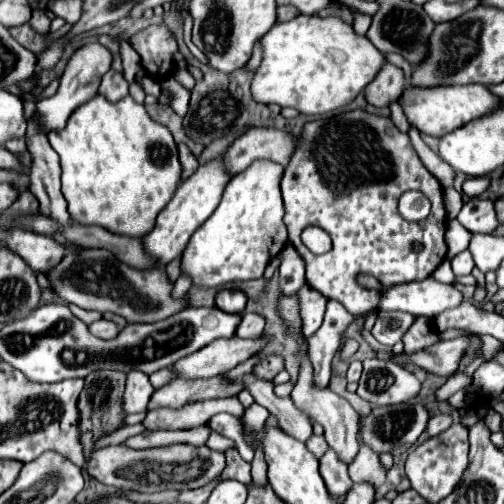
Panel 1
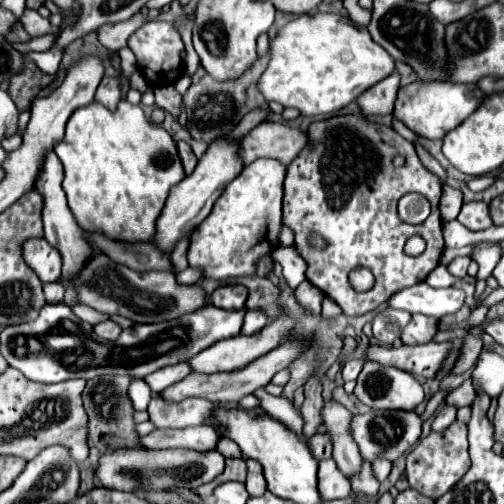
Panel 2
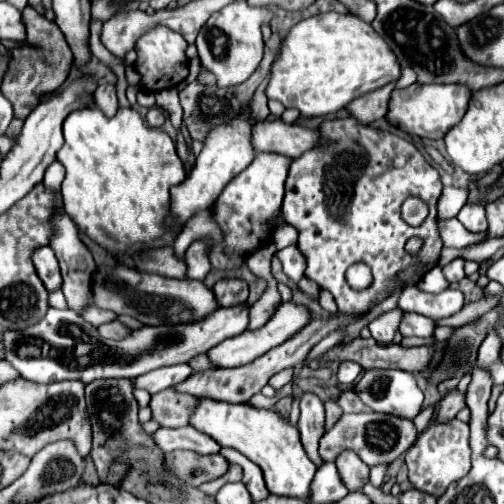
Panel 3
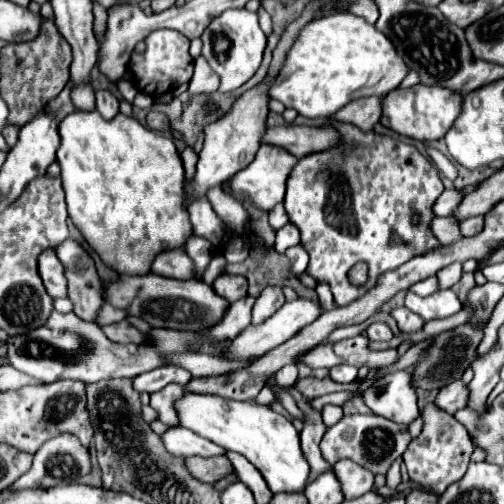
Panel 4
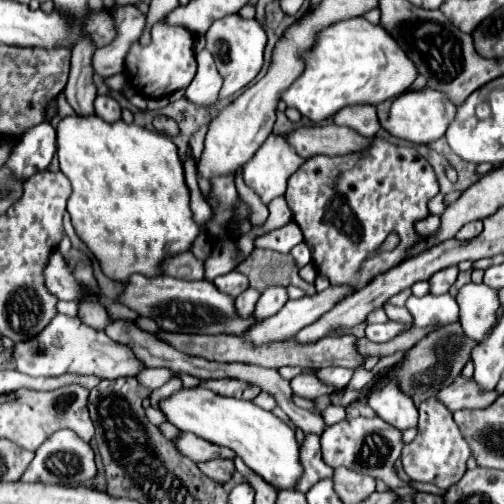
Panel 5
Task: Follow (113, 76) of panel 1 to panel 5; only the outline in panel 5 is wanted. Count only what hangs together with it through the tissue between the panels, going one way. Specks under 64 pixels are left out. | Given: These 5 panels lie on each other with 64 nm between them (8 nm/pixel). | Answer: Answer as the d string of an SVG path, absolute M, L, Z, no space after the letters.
M98 96L96 98L96 114L102 118L102 120L106 120L106 122L116 122L116 120L120 120L120 104L114 100L114 98L110 98L110 96Z

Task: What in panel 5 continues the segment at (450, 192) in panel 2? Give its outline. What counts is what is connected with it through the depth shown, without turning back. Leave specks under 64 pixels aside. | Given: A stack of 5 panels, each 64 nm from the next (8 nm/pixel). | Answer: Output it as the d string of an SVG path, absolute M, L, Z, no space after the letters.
M438 194L438 196L434 196L434 198L430 200L430 204L428 204L428 210L430 210L430 214L436 214L436 216L442 216L446 208L448 208L448 204L444 202L444 194Z

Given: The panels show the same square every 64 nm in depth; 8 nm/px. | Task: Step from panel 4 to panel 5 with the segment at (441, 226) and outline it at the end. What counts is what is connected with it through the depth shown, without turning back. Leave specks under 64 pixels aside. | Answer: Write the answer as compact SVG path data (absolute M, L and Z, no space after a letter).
M428 216L426 220L420 220L420 224L416 224L416 232L420 232L422 236L432 236L440 232L440 218L438 216Z

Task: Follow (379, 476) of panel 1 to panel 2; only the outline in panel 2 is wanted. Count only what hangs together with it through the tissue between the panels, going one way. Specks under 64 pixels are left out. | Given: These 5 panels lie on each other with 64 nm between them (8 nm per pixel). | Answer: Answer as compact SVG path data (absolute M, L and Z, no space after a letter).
M362 460L360 472L352 474L350 482L352 482L354 492L364 492L366 496L374 496L380 488L380 480L376 480L376 476L372 472L372 462L368 462L368 460Z

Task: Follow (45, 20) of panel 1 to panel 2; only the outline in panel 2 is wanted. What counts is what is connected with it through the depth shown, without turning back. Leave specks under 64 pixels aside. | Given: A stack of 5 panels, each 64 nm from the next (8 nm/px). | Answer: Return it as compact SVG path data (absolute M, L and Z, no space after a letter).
M26 10L20 22L24 24L26 32L30 32L30 36L42 36L48 32L56 32L56 28L50 24L50 20L44 18L38 10Z

